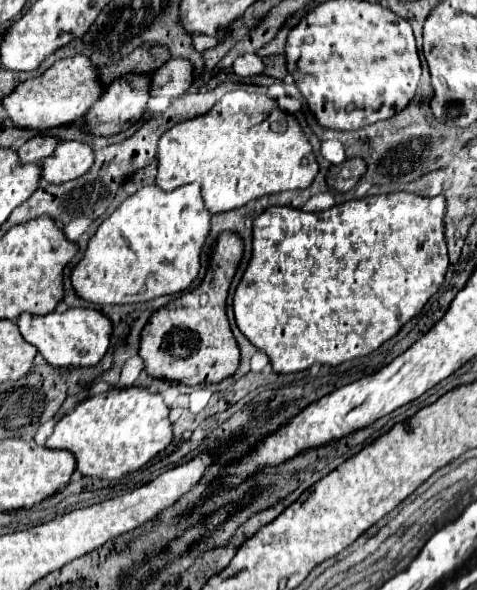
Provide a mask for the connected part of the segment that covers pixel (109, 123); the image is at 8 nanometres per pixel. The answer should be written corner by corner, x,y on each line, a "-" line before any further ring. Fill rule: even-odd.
130,73
130,75
124,75
116,81
112,81
110,85
106,85
102,97
92,105
92,109
88,113
90,133
114,135
114,133
126,131
132,125
136,125
144,117
144,113
148,111
150,93
140,93
140,85
148,85
148,83
150,83
150,73

